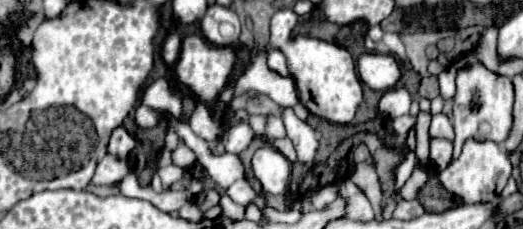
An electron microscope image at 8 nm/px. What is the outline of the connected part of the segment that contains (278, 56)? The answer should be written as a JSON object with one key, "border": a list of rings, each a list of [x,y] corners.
{"border":[[[269,50],[269,68],[273,68],[275,72],[283,74],[283,76],[289,76],[289,70],[285,66],[285,56],[279,52],[279,50]]]}

